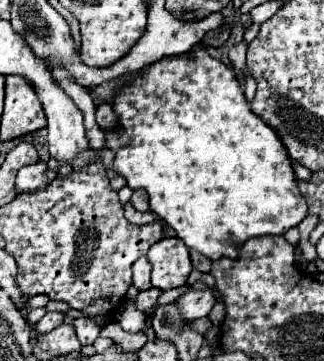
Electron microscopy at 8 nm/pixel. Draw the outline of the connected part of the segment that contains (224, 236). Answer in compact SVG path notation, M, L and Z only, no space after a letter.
M197 44L189 52L179 54L179 56L163 56L161 60L153 62L151 66L147 66L141 74L137 74L135 78L131 78L129 84L121 86L115 92L113 112L117 116L119 130L103 130L103 134L105 134L105 146L115 152L113 170L127 180L127 186L131 190L137 190L137 188L147 190L151 212L155 212L169 228L173 228L177 232L177 238L181 238L187 248L205 254L209 260L217 260L219 256L237 258L237 248L235 248L237 244L243 244L247 238L253 238L253 236L285 234L291 226L297 226L307 216L305 198L297 190L295 176L293 176L293 170L291 170L291 160L289 160L289 156L285 152L283 142L277 138L277 132L251 112L249 102L245 100L243 90L241 90L241 86L239 86L233 70L229 66L225 66L221 60L209 56L203 46Z

